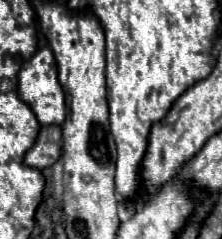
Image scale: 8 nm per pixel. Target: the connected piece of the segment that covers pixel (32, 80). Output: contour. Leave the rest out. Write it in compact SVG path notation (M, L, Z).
M41 48L19 72L19 98L35 112L39 124L63 124L65 94L57 78L51 48Z

